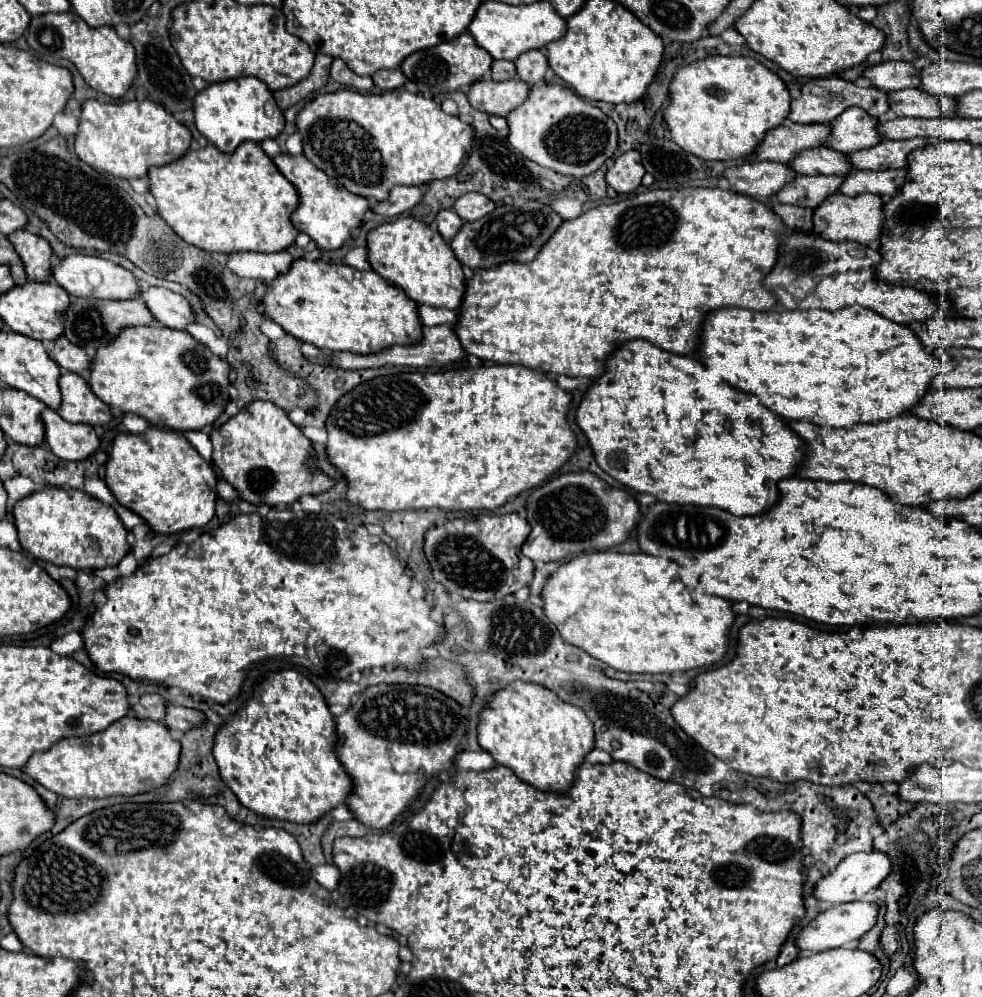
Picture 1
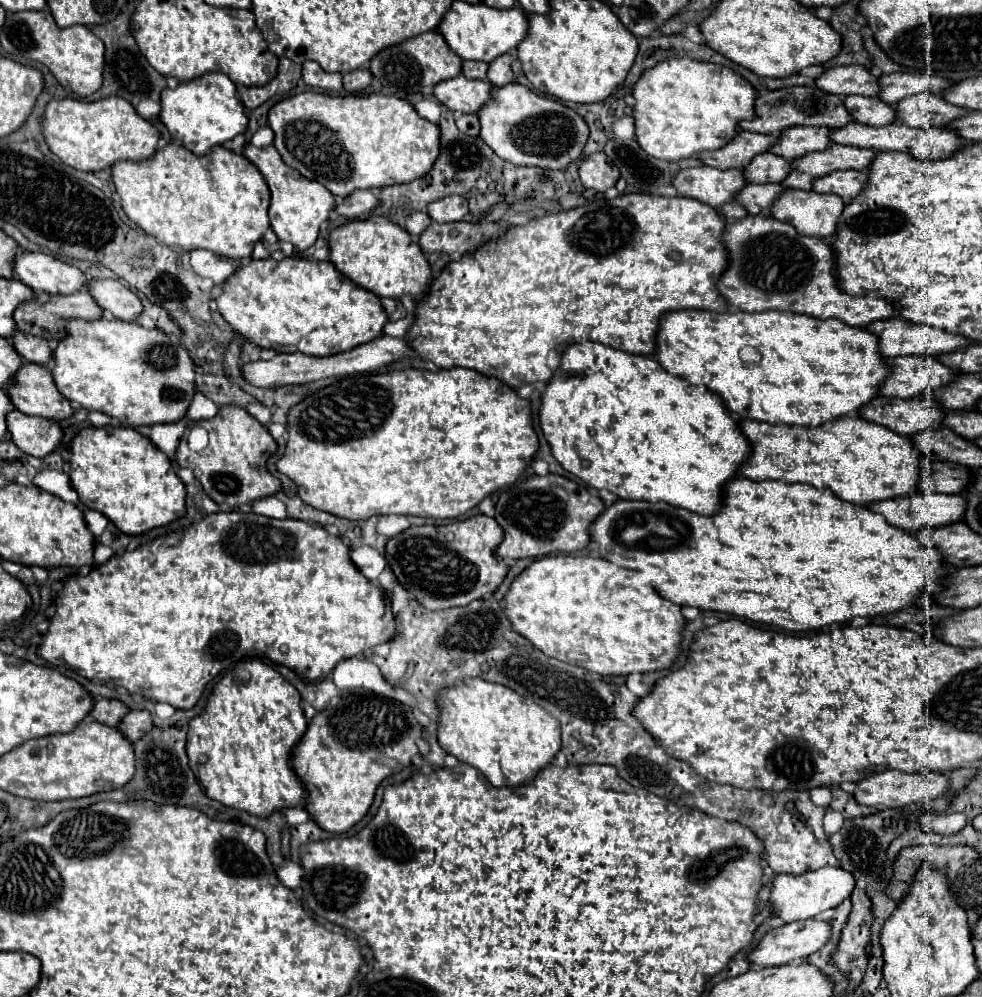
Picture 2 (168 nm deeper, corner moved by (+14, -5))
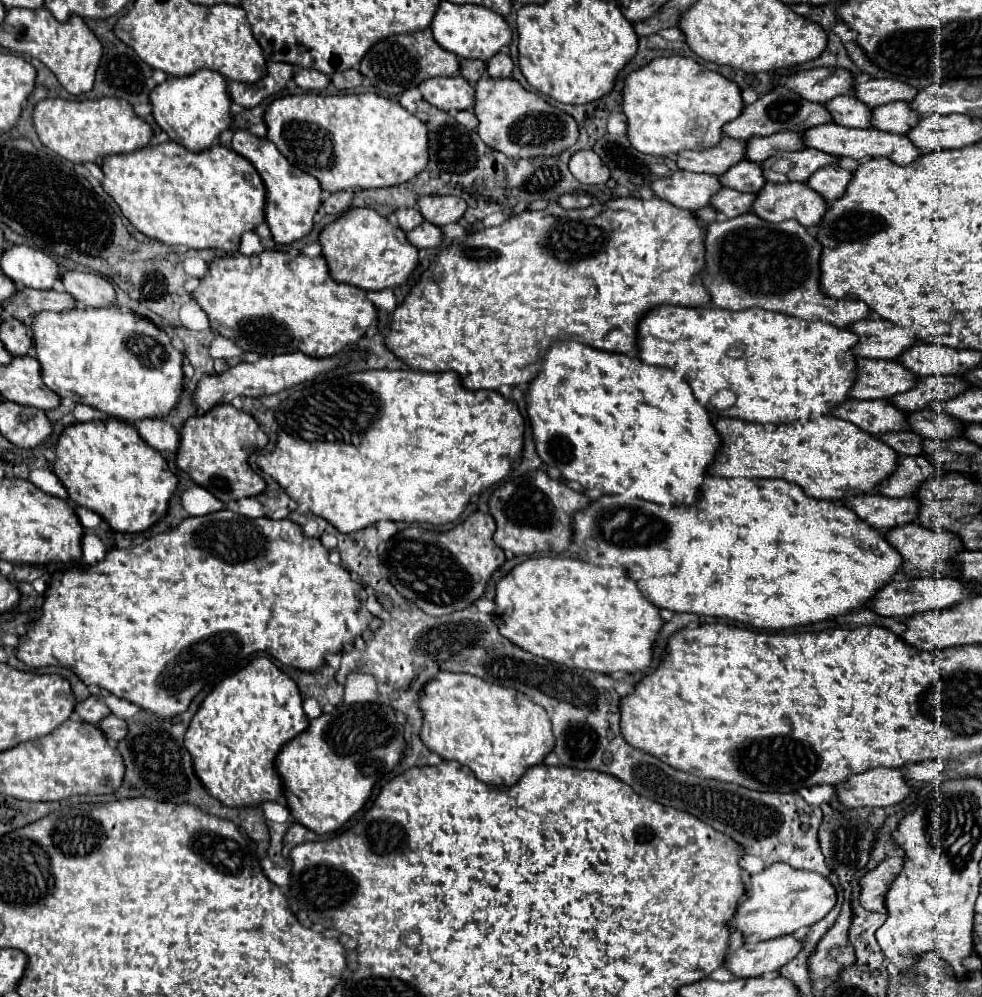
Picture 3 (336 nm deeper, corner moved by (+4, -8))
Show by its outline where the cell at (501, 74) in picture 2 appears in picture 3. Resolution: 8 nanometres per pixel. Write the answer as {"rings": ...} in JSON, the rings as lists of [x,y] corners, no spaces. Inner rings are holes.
{"rings":[[[508,50],[498,52],[498,56],[492,56],[490,60],[486,60],[486,72],[490,78],[508,78],[512,74],[512,60],[508,56]]]}

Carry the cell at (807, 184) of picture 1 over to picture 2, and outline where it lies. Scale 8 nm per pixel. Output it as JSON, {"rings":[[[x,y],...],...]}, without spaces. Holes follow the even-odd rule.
{"rings":[[[750,183],[740,191],[736,201],[742,203],[750,215],[758,215],[764,209],[770,209],[774,205],[776,197],[780,197],[780,193],[784,193],[784,191],[786,191],[786,187],[780,183],[772,183],[772,185]]]}

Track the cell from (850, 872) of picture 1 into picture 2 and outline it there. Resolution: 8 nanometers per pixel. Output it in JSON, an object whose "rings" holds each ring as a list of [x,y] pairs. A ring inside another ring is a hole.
{"rings":[[[822,867],[822,869],[816,869],[816,871],[802,873],[798,877],[794,877],[794,875],[774,875],[772,895],[770,895],[772,911],[774,911],[774,915],[782,917],[786,923],[816,917],[822,911],[838,907],[844,899],[848,899],[854,891],[854,883],[856,883],[856,879],[852,877],[852,873],[838,869],[838,867]]]}

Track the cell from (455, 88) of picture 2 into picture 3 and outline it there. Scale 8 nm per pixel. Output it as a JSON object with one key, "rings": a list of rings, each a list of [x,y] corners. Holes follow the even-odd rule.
{"rings":[[[460,74],[424,80],[418,84],[418,90],[428,104],[448,112],[468,110],[474,104],[474,88]]]}

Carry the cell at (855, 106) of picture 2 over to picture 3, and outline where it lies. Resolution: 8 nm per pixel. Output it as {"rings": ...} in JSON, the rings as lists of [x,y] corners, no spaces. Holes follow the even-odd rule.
{"rings":[[[850,94],[828,100],[826,108],[834,116],[834,124],[842,124],[850,128],[870,128],[872,110]]]}

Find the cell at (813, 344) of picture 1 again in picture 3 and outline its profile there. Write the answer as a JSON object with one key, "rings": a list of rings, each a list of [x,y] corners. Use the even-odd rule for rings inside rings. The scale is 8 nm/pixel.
{"rings":[[[664,304],[664,306],[658,306],[658,308],[652,308],[646,316],[642,316],[642,320],[638,322],[638,352],[636,356],[644,362],[644,364],[654,364],[654,366],[664,366],[664,368],[670,368],[672,372],[676,372],[678,376],[686,378],[692,386],[692,392],[696,396],[698,402],[702,402],[706,408],[710,406],[708,404],[708,398],[712,394],[716,394],[718,390],[722,388],[728,388],[736,394],[736,404],[728,410],[716,410],[714,414],[718,416],[728,416],[728,418],[740,418],[740,420],[748,420],[748,422],[758,422],[758,424],[788,424],[792,420],[798,420],[798,418],[810,418],[810,416],[824,416],[824,414],[830,414],[834,406],[838,406],[840,402],[844,402],[848,398],[848,392],[856,380],[856,366],[854,366],[854,356],[852,356],[852,346],[858,342],[858,336],[854,336],[850,330],[846,328],[836,328],[832,324],[826,324],[826,322],[818,322],[818,320],[802,320],[802,318],[792,318],[788,314],[778,314],[778,312],[768,312],[768,310],[762,310],[762,308],[750,308],[750,310],[720,310],[720,308],[710,308],[710,306],[702,306],[702,308],[684,308],[684,306],[670,306],[670,304]]]}

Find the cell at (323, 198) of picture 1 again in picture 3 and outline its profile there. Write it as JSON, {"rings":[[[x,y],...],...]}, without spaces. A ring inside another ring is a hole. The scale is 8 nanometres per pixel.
{"rings":[[[234,130],[232,136],[232,150],[244,156],[246,160],[252,162],[252,166],[258,170],[264,188],[266,188],[266,208],[264,208],[264,218],[266,224],[272,232],[272,238],[276,244],[290,244],[294,240],[304,238],[314,224],[314,214],[322,204],[322,188],[318,180],[300,168],[294,168],[280,152],[274,148],[272,142],[266,138],[258,138],[250,134],[248,130]]]}

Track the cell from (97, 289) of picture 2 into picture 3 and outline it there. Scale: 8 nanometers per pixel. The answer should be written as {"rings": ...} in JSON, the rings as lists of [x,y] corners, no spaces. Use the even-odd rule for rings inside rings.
{"rings":[[[62,272],[64,290],[84,308],[102,308],[116,304],[112,284],[92,272]]]}

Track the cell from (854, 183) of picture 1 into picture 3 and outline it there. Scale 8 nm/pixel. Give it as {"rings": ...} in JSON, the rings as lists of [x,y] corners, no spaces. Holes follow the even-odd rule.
{"rings":[[[832,164],[832,166],[820,168],[818,172],[814,172],[806,184],[814,192],[818,192],[824,200],[832,202],[844,194],[850,178],[852,178],[852,172],[842,170],[838,164]]]}

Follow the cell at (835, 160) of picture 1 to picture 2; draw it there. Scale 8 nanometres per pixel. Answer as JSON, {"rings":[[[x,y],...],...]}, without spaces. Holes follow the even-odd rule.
{"rings":[[[774,153],[758,155],[746,169],[744,177],[752,183],[782,183],[792,171],[792,161],[786,157],[776,157]]]}

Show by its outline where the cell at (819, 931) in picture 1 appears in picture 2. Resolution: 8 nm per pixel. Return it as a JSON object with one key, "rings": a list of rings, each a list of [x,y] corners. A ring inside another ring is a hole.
{"rings":[[[818,919],[792,921],[768,931],[748,955],[754,965],[788,965],[816,953],[832,937],[832,923]]]}

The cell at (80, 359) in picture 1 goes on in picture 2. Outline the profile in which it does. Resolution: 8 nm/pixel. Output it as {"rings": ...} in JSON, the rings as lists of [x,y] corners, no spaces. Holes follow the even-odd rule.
{"rings":[[[16,331],[14,347],[30,363],[38,363],[44,367],[52,365],[52,347],[42,337],[34,337],[34,335],[28,335],[24,331]]]}

